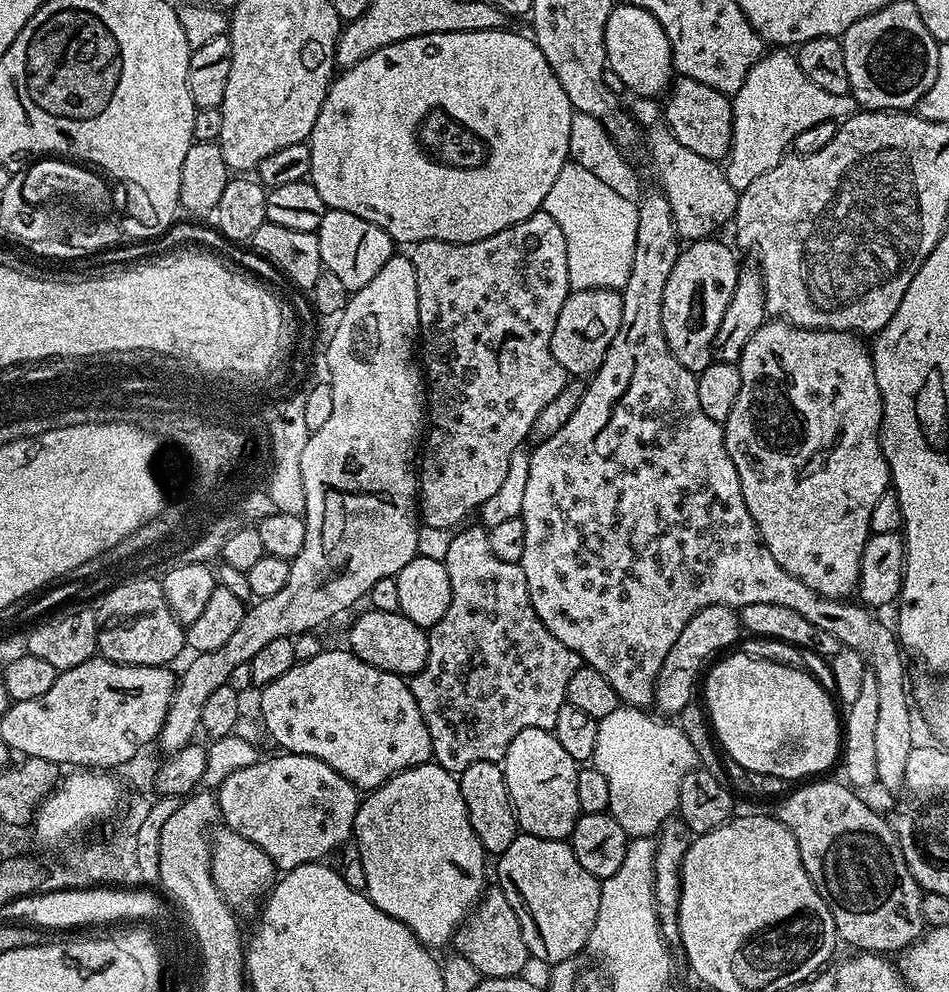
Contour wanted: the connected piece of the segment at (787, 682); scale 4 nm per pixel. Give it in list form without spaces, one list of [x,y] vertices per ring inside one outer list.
[[[727,656],[720,658],[725,660],[717,659],[717,664],[707,669],[702,680],[703,703],[723,755],[728,760],[738,762],[738,766],[746,770],[774,774],[774,778],[782,778],[786,782],[800,782],[827,773],[824,771],[835,760],[837,763],[842,752],[842,720],[839,715],[836,717],[837,705],[829,689],[824,689],[810,673],[800,668],[791,668],[788,664],[755,660],[752,656]]]

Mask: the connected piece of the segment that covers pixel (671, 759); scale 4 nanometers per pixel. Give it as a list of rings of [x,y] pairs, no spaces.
[[[621,705],[597,721],[598,733],[591,763],[609,783],[608,813],[623,832],[634,837],[653,837],[678,809],[682,779],[697,771],[697,750],[679,725],[652,720],[645,709]]]

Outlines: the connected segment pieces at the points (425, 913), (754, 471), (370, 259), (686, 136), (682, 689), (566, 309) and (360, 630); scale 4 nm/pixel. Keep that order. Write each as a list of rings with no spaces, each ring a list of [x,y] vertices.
[[[435,762],[419,764],[413,768],[407,768],[398,773],[394,778],[390,778],[382,786],[371,789],[361,799],[356,817],[354,818],[354,845],[360,853],[358,859],[362,870],[366,870],[366,886],[364,892],[368,900],[378,910],[390,914],[398,922],[402,922],[413,934],[424,943],[424,947],[429,950],[437,950],[443,944],[453,943],[454,937],[459,933],[462,925],[473,915],[474,909],[481,903],[482,897],[486,892],[484,879],[489,879],[490,868],[484,865],[486,853],[482,842],[478,842],[478,834],[474,834],[474,826],[470,826],[470,818],[466,814],[466,802],[462,802],[462,790],[460,789],[459,779],[453,773],[448,772],[442,765]]]
[[[769,319],[761,328],[754,330],[754,338],[750,338],[750,342],[746,342],[746,350],[742,350],[738,361],[742,387],[738,390],[734,410],[730,410],[730,418],[726,418],[722,425],[726,450],[730,454],[730,462],[734,462],[734,470],[738,470],[738,482],[742,482],[742,498],[746,502],[746,510],[750,510],[750,518],[754,518],[754,526],[760,531],[760,541],[764,543],[766,550],[770,550],[770,554],[774,554],[774,562],[778,562],[778,566],[782,566],[786,574],[798,578],[812,592],[835,600],[851,597],[857,591],[863,547],[870,535],[870,513],[878,503],[879,496],[890,488],[888,463],[880,449],[880,423],[884,413],[882,394],[878,390],[878,378],[874,378],[874,362],[869,345],[864,345],[860,340],[863,339],[854,332],[800,328],[787,320]]]
[[[331,210],[322,218],[320,231],[316,233],[320,257],[324,268],[339,277],[339,281],[349,290],[366,286],[382,266],[394,255],[394,242],[382,226],[358,218],[358,214],[346,214],[346,210]]]
[[[681,75],[673,79],[666,99],[663,123],[672,131],[674,138],[678,138],[682,146],[694,150],[694,154],[702,154],[702,158],[723,161],[731,150],[731,99],[725,93],[714,90],[714,86],[706,86],[702,82],[694,82],[694,78]]]
[[[719,604],[698,610],[698,614],[694,614],[694,618],[690,618],[690,622],[686,622],[682,634],[678,634],[678,642],[674,642],[674,646],[670,646],[670,654],[666,654],[666,662],[662,662],[662,670],[658,670],[654,708],[665,712],[668,715],[665,717],[672,718],[679,714],[685,706],[693,703],[695,696],[692,695],[695,692],[697,695],[698,681],[702,676],[699,668],[705,667],[704,659],[712,655],[715,657],[728,650],[723,650],[723,648],[730,647],[739,636],[742,636],[742,629],[737,609]]]
[[[596,288],[569,291],[566,302],[562,302],[558,322],[554,322],[550,350],[554,354],[554,358],[558,358],[558,366],[562,366],[569,377],[591,378],[602,366],[602,362],[606,358],[606,350],[610,350],[610,342],[614,342],[614,334],[618,334],[618,326],[622,326],[622,295],[617,289]]]
[[[365,610],[352,624],[348,632],[347,647],[370,666],[378,670],[393,672],[405,678],[416,675],[426,662],[428,653],[428,633],[419,628],[410,618],[398,612],[374,612]]]

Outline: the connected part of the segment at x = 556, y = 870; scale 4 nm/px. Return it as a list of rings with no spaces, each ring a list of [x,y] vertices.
[[[518,834],[514,838],[514,842],[510,842],[510,846],[506,846],[504,852],[499,853],[500,860],[494,864],[494,880],[495,883],[506,894],[506,899],[510,901],[510,906],[514,906],[514,914],[518,914],[518,926],[522,926],[522,938],[526,938],[526,946],[528,947],[528,955],[533,961],[545,960],[548,966],[562,962],[563,960],[571,960],[579,957],[579,952],[583,953],[588,947],[588,939],[590,938],[590,930],[594,930],[594,918],[598,918],[598,898],[600,897],[601,881],[597,880],[594,874],[590,874],[590,870],[584,869],[582,862],[578,862],[578,858],[574,858],[574,850],[571,843],[562,840],[547,840],[546,838],[534,838],[533,836],[525,836]]]

